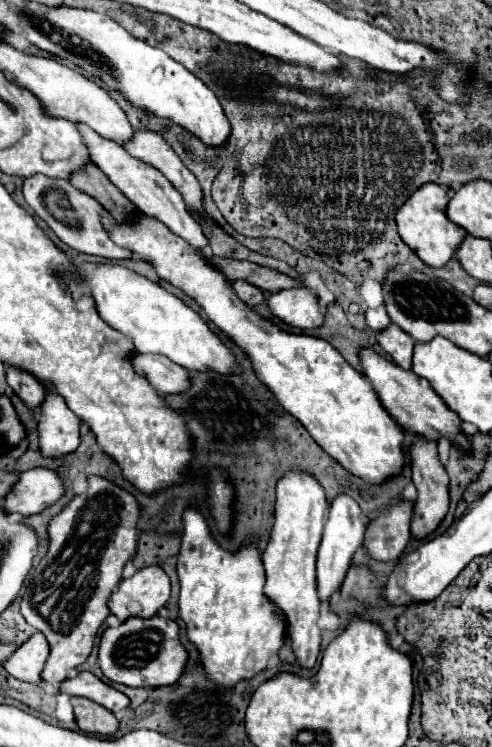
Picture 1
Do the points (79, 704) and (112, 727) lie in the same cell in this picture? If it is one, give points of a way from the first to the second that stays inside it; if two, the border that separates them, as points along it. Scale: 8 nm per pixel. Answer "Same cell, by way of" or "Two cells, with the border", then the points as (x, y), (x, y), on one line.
Same cell, by way of (97, 709)

